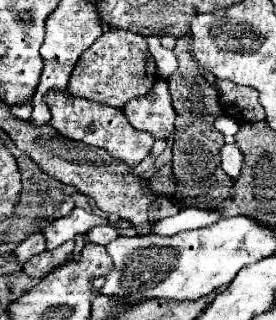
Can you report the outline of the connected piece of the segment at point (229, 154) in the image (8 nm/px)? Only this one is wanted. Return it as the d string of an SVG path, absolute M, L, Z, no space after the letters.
M224 144L220 150L220 160L222 160L222 170L230 178L238 178L242 170L242 152L236 144Z

